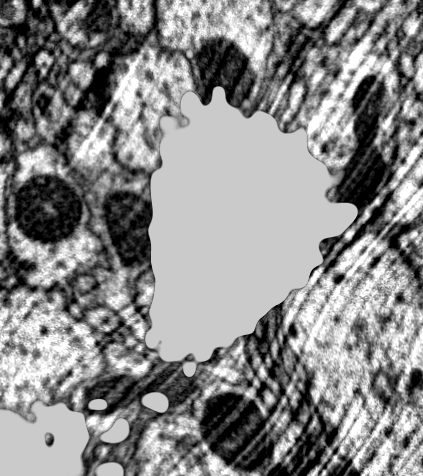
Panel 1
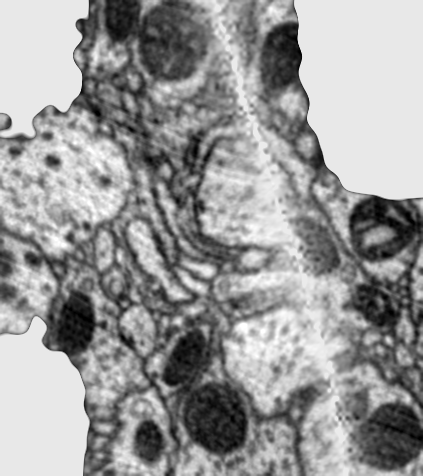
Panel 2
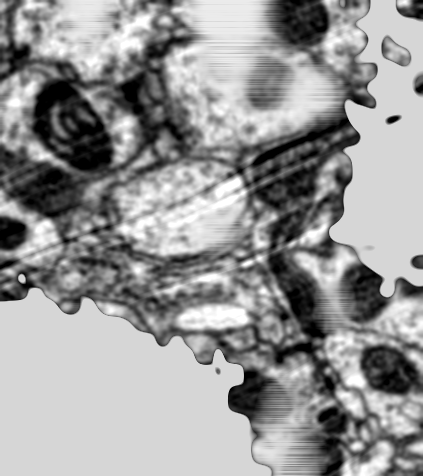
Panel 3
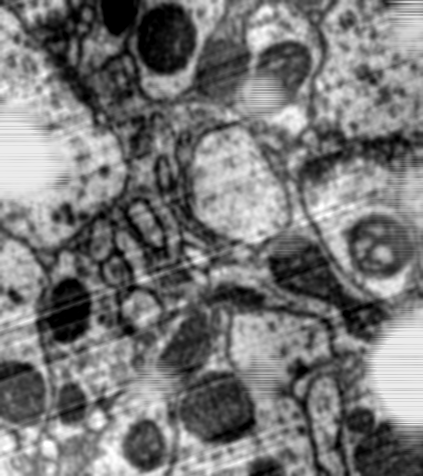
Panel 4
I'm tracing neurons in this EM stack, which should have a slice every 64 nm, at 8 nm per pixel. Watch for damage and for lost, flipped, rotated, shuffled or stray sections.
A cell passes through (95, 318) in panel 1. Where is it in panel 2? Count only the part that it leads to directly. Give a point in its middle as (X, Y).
(306, 143)

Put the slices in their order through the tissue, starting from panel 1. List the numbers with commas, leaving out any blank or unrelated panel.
1, 2, 4, 3

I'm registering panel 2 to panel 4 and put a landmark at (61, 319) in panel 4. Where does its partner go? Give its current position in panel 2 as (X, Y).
(68, 331)

